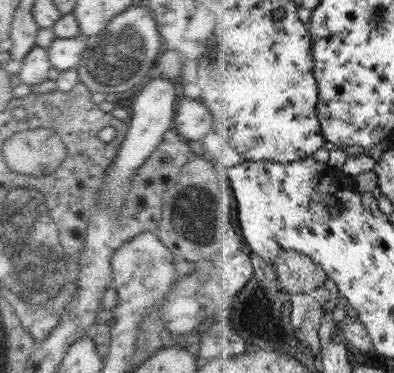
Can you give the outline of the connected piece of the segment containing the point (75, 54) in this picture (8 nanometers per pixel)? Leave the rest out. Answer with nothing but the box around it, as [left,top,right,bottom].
[48,37,85,72]

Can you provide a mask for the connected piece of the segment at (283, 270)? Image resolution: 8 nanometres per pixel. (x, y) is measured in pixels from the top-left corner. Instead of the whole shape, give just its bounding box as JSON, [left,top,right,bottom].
[274,251,329,295]

